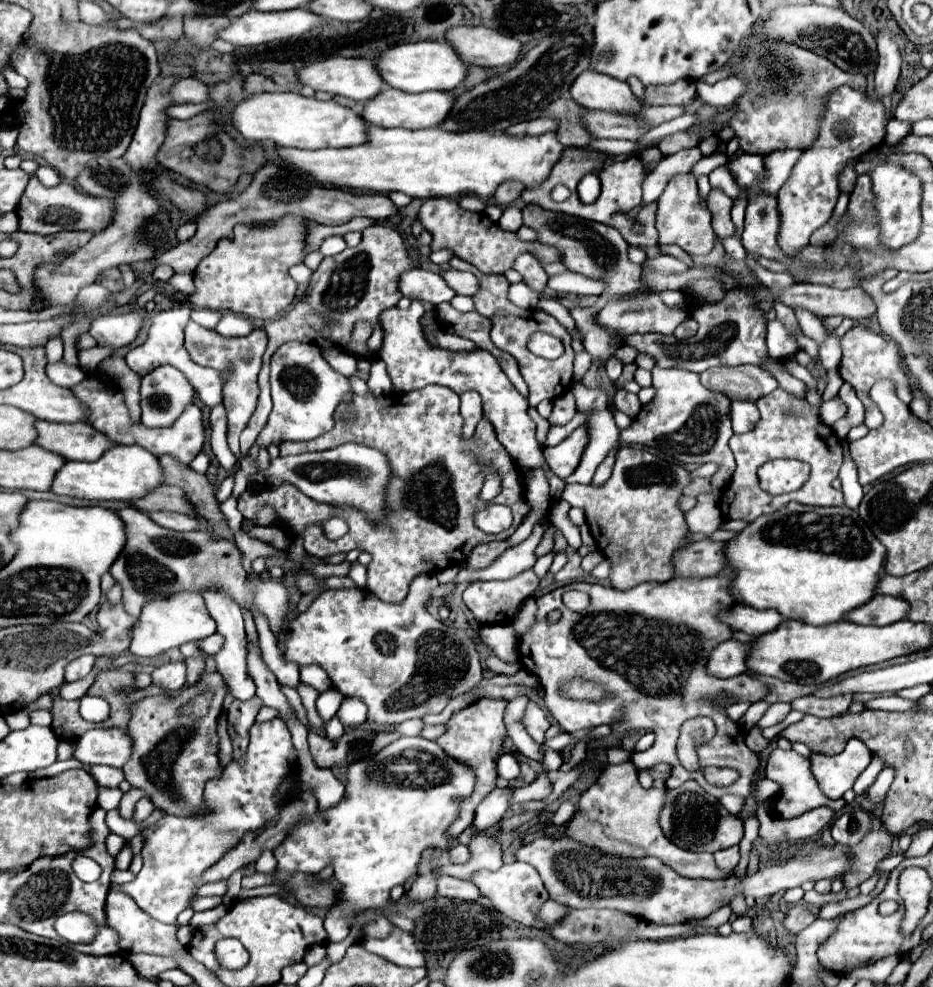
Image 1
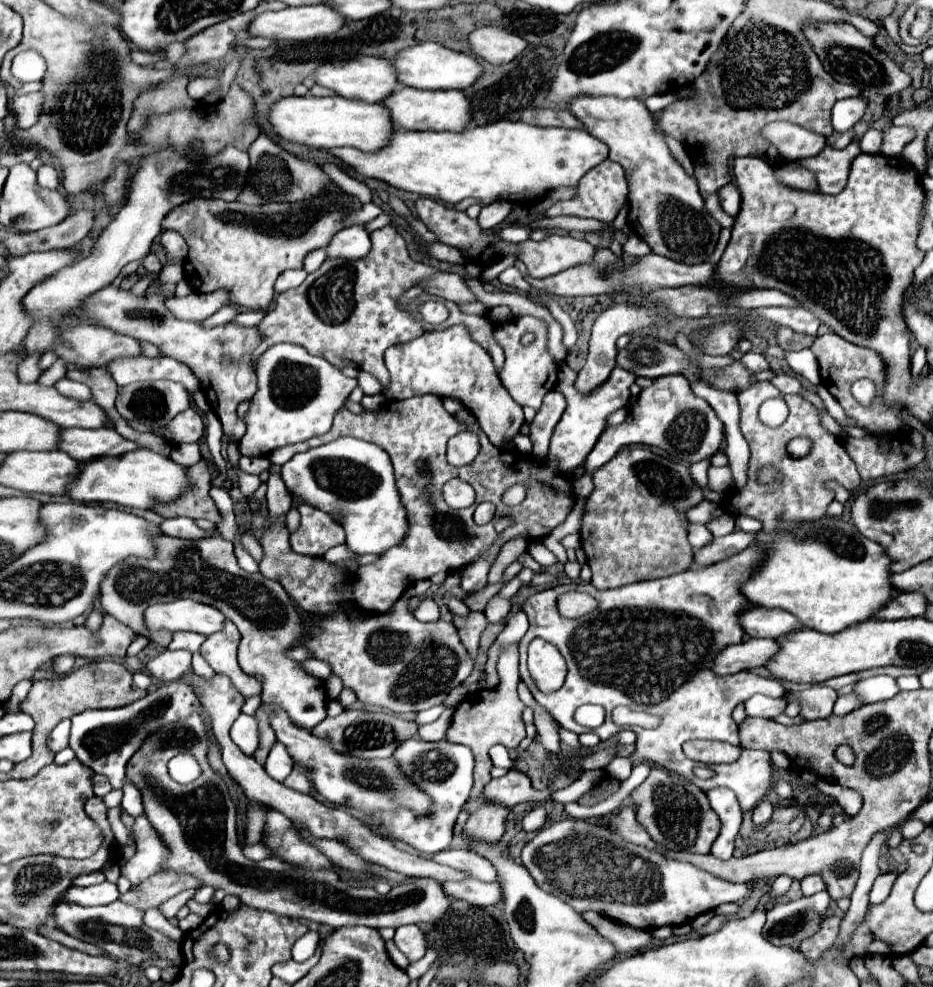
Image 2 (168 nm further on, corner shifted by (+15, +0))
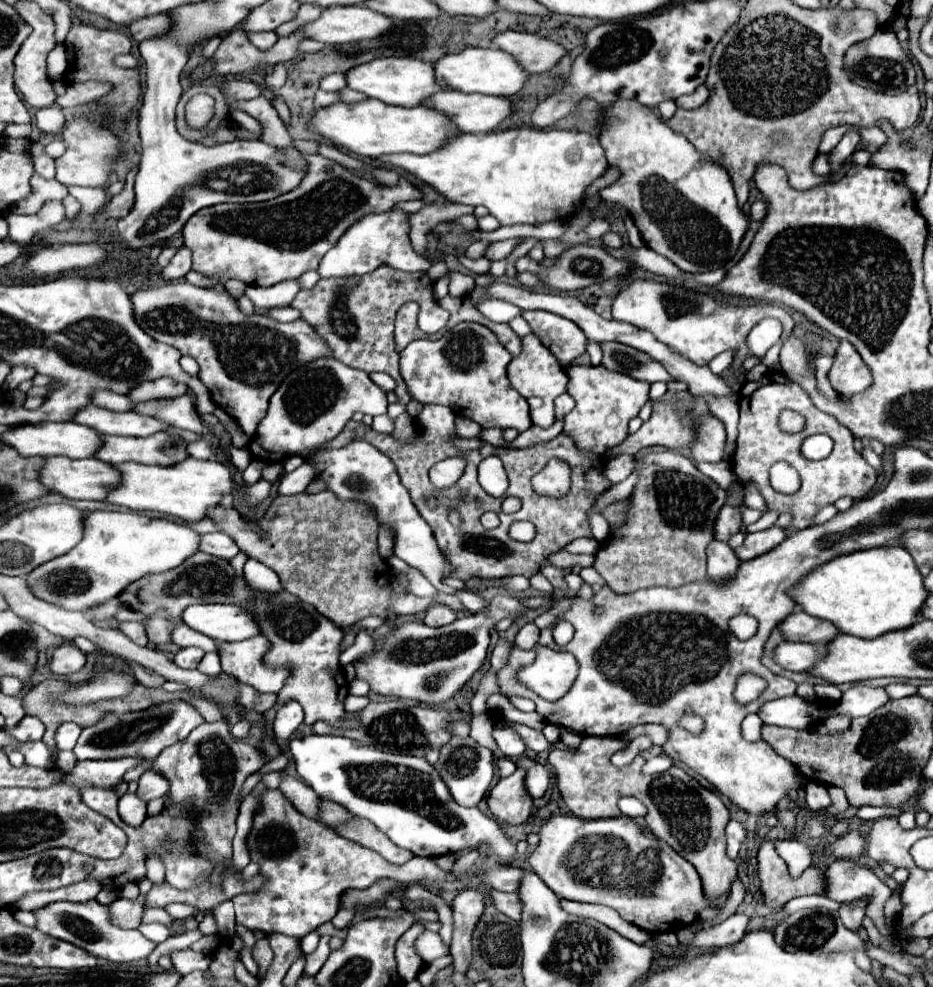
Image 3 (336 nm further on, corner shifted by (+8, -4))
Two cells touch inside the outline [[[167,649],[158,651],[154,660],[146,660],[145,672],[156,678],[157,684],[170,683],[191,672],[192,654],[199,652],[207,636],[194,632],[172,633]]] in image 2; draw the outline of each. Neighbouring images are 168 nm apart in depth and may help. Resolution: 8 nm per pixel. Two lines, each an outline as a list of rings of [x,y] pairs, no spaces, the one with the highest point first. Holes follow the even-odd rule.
[[[194,632],[172,633],[172,637],[167,650],[188,650],[191,654],[199,652],[200,646],[202,646],[207,638],[207,636]]]
[[[163,649],[154,660],[146,660],[145,672],[152,678],[156,678],[157,684],[170,683],[184,674],[191,672],[192,654],[188,650]]]

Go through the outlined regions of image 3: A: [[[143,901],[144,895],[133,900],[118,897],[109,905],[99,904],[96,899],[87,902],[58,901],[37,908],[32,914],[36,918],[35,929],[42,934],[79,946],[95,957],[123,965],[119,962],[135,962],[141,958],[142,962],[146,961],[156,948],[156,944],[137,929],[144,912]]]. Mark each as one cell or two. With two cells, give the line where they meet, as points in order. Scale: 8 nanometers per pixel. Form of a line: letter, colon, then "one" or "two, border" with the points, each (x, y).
A: two, border (108, 905), (108, 919), (113, 924), (118, 928), (136, 929)

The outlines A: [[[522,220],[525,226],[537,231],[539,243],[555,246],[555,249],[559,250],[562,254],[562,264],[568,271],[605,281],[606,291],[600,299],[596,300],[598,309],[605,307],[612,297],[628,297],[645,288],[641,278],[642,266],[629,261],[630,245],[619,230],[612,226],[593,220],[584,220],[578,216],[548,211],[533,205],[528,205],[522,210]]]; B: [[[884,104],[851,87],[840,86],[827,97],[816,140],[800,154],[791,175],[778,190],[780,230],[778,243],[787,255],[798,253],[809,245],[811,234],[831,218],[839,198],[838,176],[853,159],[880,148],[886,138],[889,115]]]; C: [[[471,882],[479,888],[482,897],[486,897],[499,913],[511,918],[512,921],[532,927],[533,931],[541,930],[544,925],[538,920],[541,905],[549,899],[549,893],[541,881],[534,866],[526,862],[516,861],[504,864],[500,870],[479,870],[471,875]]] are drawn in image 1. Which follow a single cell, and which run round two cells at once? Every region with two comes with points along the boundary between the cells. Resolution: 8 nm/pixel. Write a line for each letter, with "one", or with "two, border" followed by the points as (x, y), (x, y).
A: one
B: one
C: one

